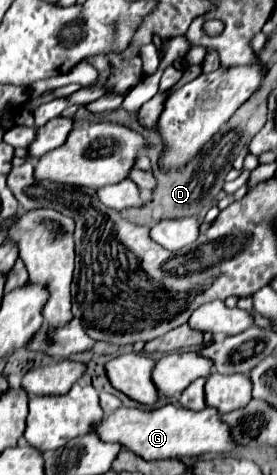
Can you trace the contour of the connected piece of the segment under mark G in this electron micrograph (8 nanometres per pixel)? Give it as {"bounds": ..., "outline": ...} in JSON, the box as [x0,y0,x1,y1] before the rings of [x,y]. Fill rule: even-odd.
{"bounds":[94,405,240,459],"outline":[[[164,405],[152,411],[120,407],[116,413],[106,415],[106,421],[94,429],[102,441],[118,441],[132,449],[144,459],[176,459],[176,457],[196,457],[206,453],[230,453],[240,445],[230,437],[230,425],[222,421],[218,409],[206,407],[202,411],[192,411],[180,405]]]}

